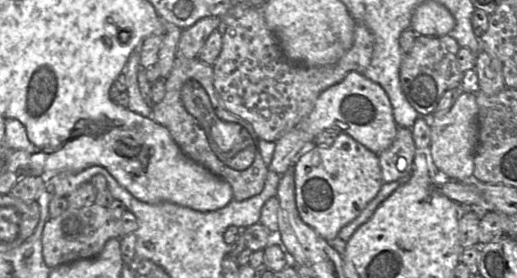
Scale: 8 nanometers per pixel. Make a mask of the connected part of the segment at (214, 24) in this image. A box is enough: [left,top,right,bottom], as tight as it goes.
[176,16,222,59]

